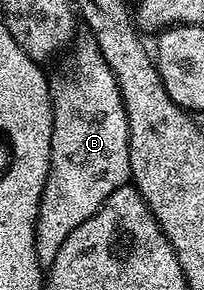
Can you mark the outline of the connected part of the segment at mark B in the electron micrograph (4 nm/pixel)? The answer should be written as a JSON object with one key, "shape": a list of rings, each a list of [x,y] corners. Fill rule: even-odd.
{"shape":[[[91,35],[82,36],[71,49],[72,57],[64,68],[64,76],[53,79],[50,84],[50,170],[36,219],[36,257],[44,270],[54,262],[58,250],[62,250],[62,242],[66,242],[69,234],[78,230],[86,218],[94,215],[104,205],[106,198],[114,194],[114,190],[129,183],[132,174],[128,115],[120,87]]]}

